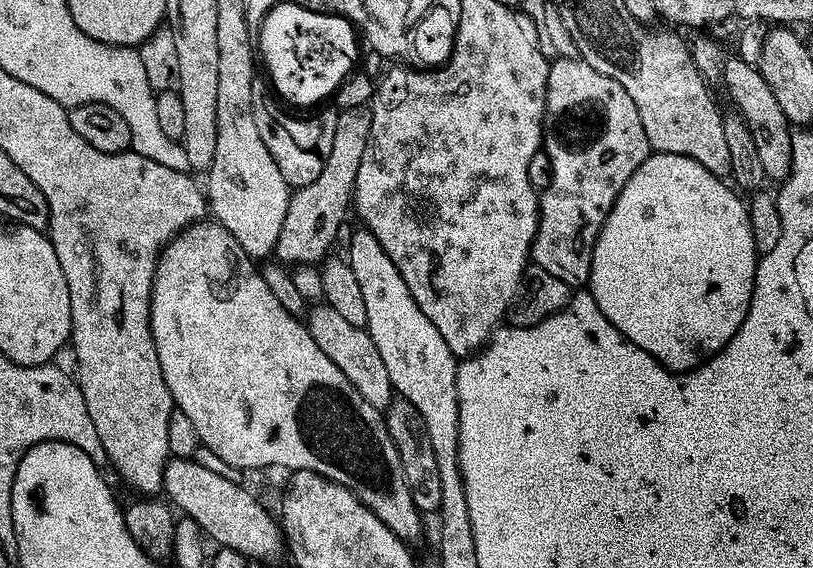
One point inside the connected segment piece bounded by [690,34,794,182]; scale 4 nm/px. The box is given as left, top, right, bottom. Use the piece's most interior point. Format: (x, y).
(772, 133)

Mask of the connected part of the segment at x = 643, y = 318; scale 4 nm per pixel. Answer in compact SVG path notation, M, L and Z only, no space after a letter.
M652 152L644 159L642 166L638 166L638 170L630 174L626 186L622 186L622 194L618 194L594 246L592 269L587 283L594 302L598 302L602 314L606 314L606 318L614 322L617 330L626 338L630 338L634 346L646 350L646 354L650 354L662 367L670 369L671 372L689 372L710 359L715 352L722 351L726 342L734 338L738 326L742 326L742 318L746 318L746 310L750 310L758 255L754 234L751 232L751 220L748 217L749 205L744 200L740 201L724 184L727 183L721 177L706 170L706 166L694 162L694 158L686 158L682 154Z

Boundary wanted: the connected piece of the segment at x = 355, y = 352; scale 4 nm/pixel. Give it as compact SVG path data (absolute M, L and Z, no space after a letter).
M323 302L313 303L307 309L306 327L310 338L318 342L318 350L322 350L322 354L326 354L326 358L330 358L330 362L334 362L334 366L338 366L338 370L342 370L346 378L350 378L350 386L354 386L354 390L358 390L358 394L362 394L362 398L366 398L370 406L387 410L392 405L394 389L390 382L390 373L382 363L382 354L378 354L378 346L374 346L367 328L359 328L346 322L346 318L342 318Z

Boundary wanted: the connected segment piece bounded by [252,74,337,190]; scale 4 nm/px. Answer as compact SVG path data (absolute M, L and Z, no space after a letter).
M260 74L256 75L252 83L252 105L258 134L262 134L266 150L270 150L270 158L278 162L278 170L282 170L282 178L287 182L289 189L310 186L310 182L314 182L314 178L322 174L322 166L326 166L326 158L334 142L337 109L328 108L321 116L291 116L292 112L273 95L265 77Z

